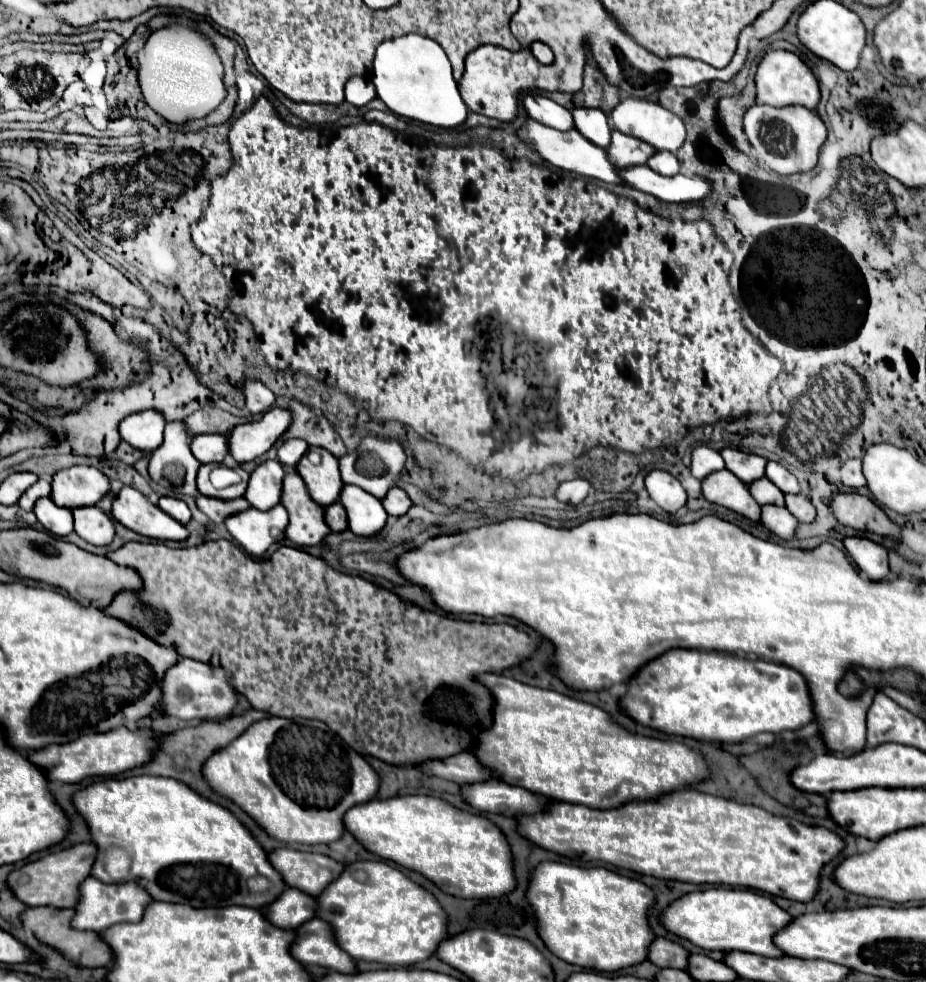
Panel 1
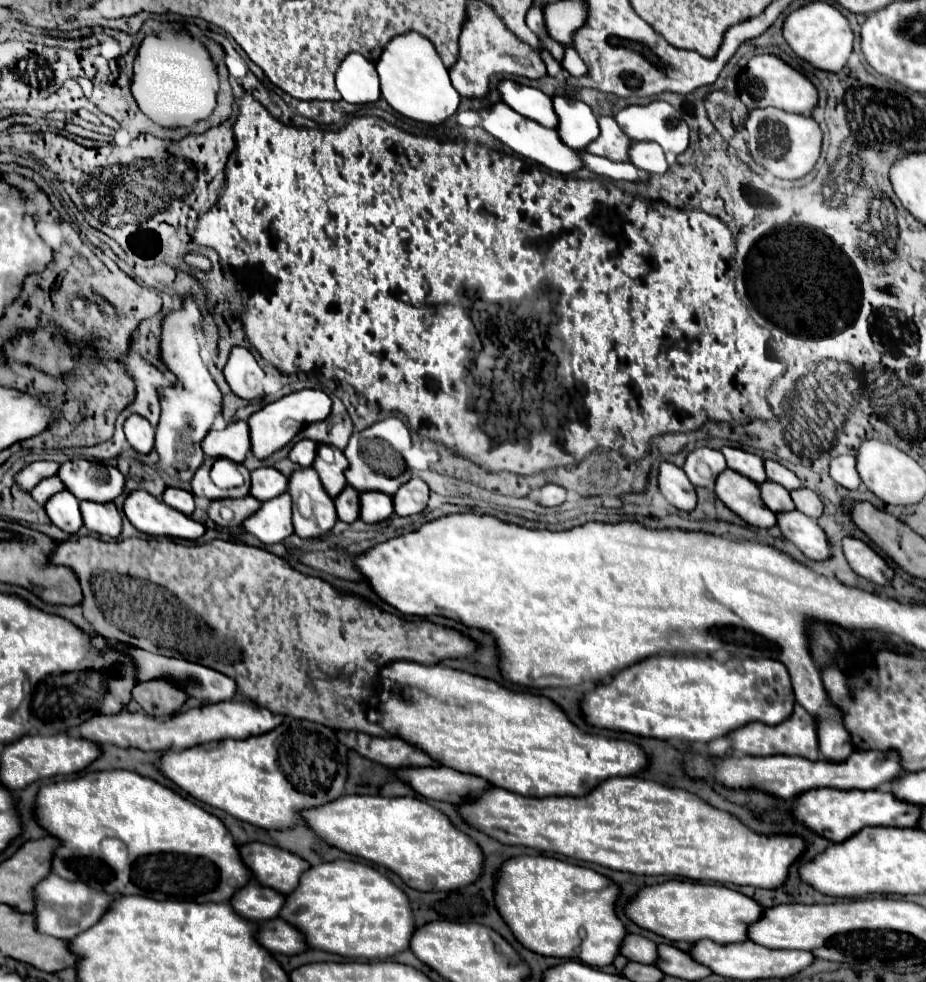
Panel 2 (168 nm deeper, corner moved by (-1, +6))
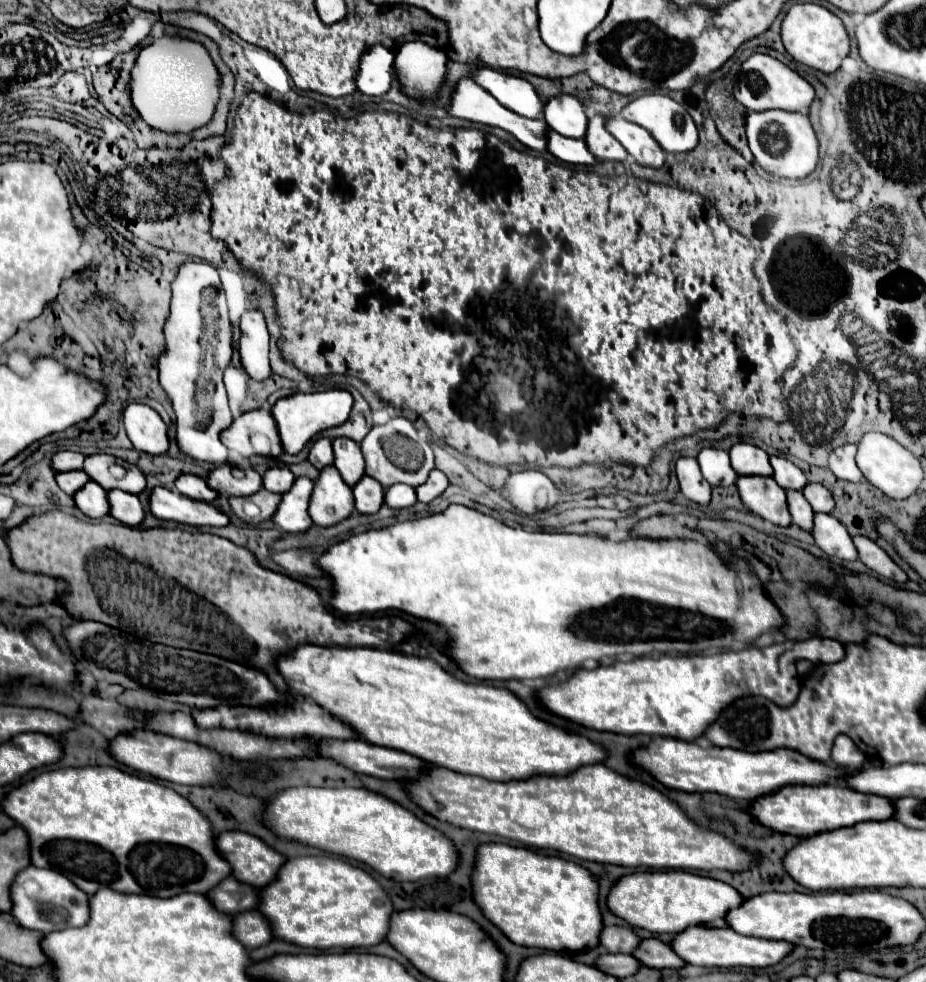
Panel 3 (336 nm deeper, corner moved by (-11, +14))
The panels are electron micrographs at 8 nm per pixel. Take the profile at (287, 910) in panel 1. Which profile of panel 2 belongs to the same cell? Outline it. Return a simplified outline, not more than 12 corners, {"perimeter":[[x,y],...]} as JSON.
{"perimeter":[[253,882],[231,904],[263,924],[279,916],[285,894]]}

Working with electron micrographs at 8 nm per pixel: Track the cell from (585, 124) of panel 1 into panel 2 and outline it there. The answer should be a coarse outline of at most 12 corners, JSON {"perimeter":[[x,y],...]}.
{"perimeter":[[555,96],[561,140],[589,146],[599,134],[593,110]]}

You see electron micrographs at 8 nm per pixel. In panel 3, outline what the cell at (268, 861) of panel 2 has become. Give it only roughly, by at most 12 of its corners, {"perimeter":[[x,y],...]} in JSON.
{"perimeter":[[219,832],[215,848],[231,876],[267,886],[285,864],[245,832]]}

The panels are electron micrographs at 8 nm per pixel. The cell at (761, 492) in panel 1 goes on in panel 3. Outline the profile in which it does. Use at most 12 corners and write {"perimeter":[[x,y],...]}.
{"perimeter":[[787,492],[793,524],[811,532],[813,508],[801,492]]}

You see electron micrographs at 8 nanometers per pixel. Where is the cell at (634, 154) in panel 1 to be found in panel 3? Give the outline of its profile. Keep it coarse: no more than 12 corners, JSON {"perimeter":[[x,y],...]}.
{"perimeter":[[603,116],[587,124],[587,150],[599,160],[625,160],[627,150],[603,128]]}

